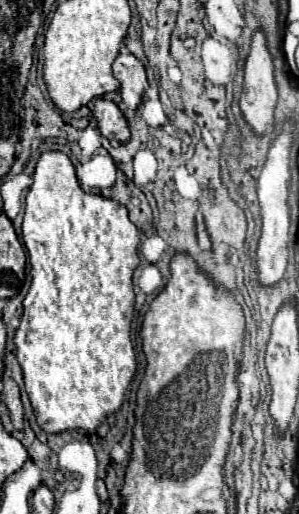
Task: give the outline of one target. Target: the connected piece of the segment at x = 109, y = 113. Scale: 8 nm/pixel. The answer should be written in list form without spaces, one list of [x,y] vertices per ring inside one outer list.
[[[104,98],[94,100],[92,104],[92,114],[98,120],[98,128],[100,132],[108,138],[108,140],[116,140],[116,142],[126,142],[130,138],[130,130],[128,130],[128,122],[124,118],[124,114],[120,112],[120,108]]]

